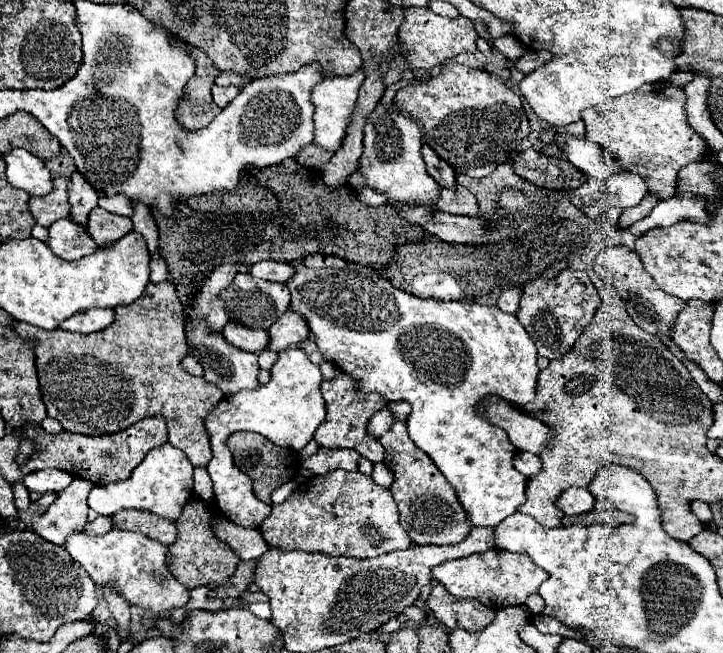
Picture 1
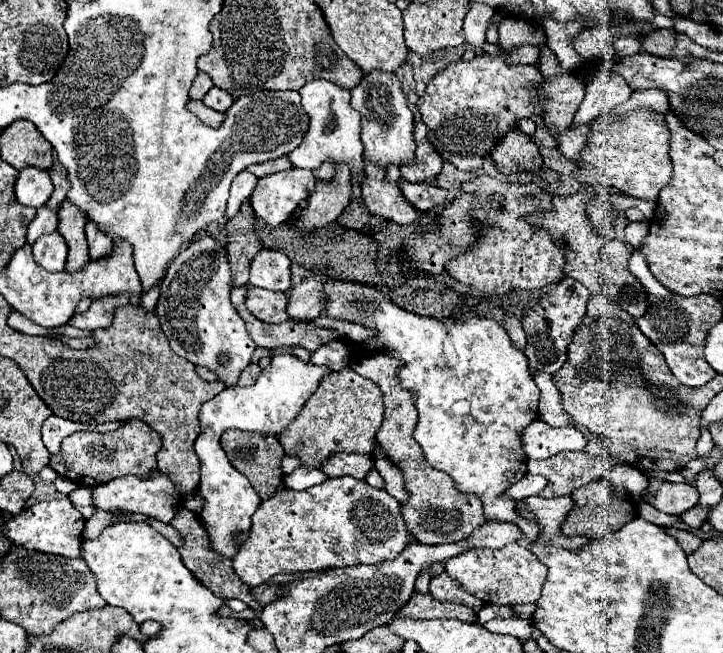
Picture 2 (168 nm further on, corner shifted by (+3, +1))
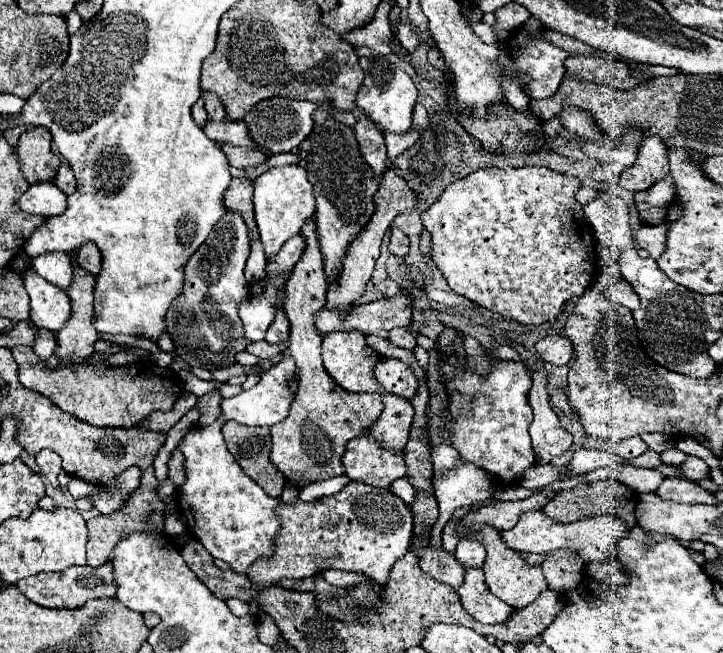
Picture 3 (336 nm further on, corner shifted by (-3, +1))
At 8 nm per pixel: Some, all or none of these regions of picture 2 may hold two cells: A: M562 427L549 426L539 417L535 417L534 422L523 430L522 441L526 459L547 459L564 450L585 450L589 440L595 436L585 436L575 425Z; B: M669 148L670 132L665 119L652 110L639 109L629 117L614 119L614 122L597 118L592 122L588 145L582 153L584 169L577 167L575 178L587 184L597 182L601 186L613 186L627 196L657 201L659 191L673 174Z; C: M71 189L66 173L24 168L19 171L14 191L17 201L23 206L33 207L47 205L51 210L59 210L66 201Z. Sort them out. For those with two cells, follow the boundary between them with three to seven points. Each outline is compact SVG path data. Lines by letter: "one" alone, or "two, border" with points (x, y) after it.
A: one
B: one
C: two, border (49, 171), (48, 174), (53, 190), (46, 204)

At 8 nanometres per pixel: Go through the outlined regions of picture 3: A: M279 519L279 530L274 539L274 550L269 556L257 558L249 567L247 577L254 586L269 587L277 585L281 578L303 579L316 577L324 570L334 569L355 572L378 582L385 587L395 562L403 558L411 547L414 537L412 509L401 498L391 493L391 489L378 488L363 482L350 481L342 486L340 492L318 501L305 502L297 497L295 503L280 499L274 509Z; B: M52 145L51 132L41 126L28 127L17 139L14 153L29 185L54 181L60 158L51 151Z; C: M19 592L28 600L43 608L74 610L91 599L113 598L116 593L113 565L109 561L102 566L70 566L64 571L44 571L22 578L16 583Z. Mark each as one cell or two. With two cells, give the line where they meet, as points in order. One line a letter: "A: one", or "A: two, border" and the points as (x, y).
A: one
B: one
C: one

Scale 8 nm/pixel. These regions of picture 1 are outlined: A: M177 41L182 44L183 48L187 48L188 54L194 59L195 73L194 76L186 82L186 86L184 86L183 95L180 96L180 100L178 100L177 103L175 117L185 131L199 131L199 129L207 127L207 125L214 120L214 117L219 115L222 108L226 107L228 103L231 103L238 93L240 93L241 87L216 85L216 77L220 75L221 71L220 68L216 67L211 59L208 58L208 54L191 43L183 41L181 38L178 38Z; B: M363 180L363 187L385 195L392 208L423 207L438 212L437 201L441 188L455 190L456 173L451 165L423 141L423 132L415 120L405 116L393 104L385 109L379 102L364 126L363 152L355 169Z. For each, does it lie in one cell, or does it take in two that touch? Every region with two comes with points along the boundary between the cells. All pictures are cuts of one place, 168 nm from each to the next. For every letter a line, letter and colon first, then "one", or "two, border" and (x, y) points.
A: two, border (215, 84), (211, 87), (211, 98), (221, 108)
B: two, border (424, 143), (420, 151), (427, 172), (441, 187)

